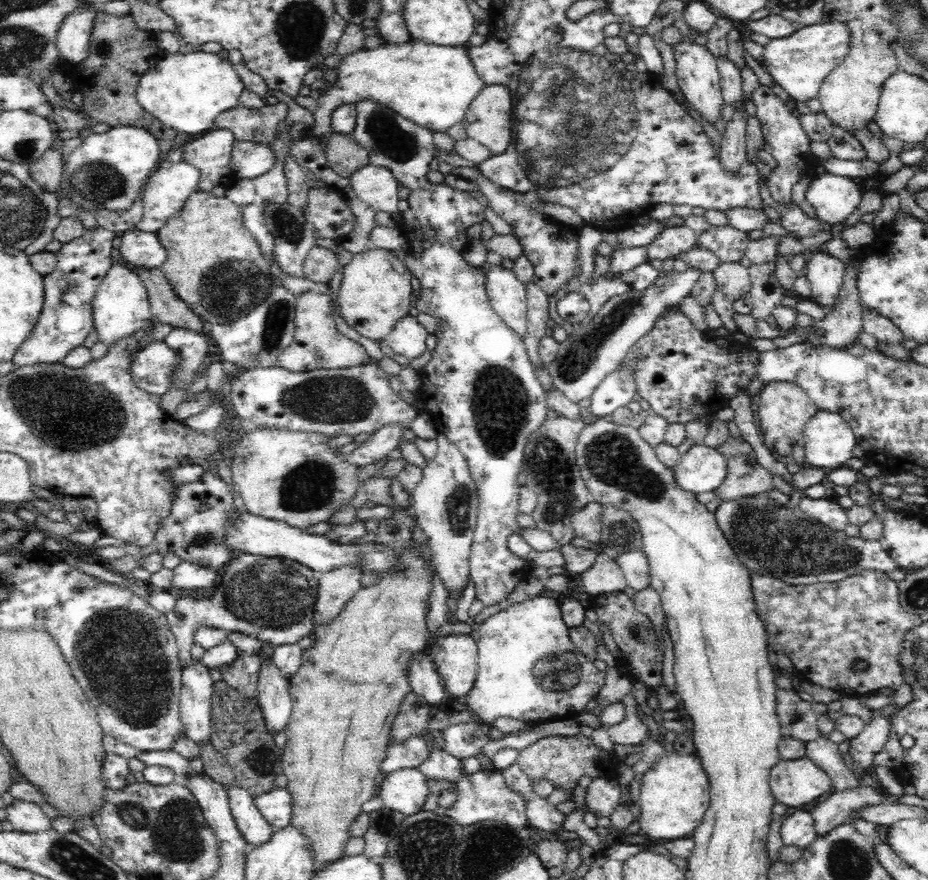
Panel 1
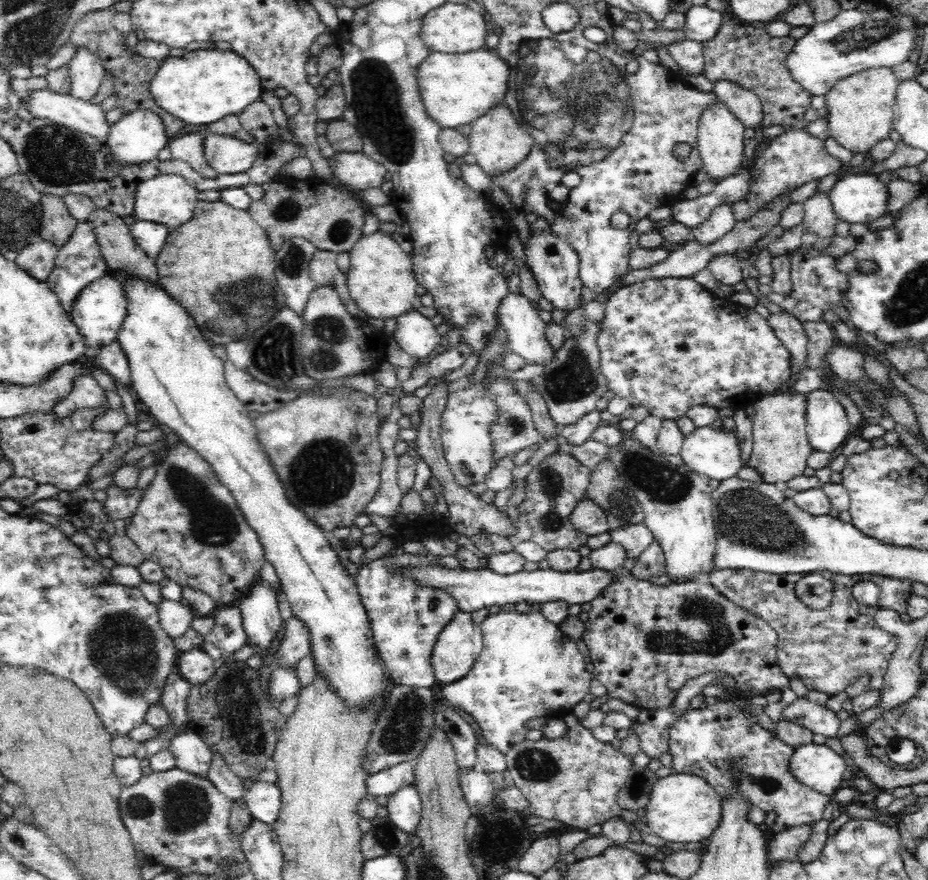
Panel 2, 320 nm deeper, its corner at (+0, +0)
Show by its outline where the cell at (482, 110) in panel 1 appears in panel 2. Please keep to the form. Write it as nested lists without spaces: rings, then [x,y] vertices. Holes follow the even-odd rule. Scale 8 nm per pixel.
[[[504,102],[490,108],[481,118],[471,123],[469,134],[469,152],[476,158],[476,165],[486,174],[498,176],[510,168],[514,168],[518,162],[522,162],[534,144],[531,135],[518,124],[518,120],[512,115],[510,108]]]

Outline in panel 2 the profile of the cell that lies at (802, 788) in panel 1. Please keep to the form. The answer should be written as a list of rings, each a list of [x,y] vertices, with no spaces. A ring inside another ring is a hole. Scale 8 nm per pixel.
[[[812,742],[794,750],[788,769],[803,785],[833,797],[842,788],[846,760],[826,743]]]

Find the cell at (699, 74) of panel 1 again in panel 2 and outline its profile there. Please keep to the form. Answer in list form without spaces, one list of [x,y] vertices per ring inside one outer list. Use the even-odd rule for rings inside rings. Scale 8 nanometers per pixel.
[[[719,99],[708,106],[698,126],[697,148],[702,159],[703,171],[709,180],[722,180],[734,176],[739,166],[744,166],[745,127],[734,117]]]

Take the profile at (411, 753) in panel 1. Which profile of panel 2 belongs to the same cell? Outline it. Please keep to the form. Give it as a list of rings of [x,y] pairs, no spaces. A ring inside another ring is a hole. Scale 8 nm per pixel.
[[[411,761],[401,762],[392,768],[366,777],[367,792],[374,797],[390,797],[393,793],[398,793],[402,786],[408,786],[414,782],[415,767]]]

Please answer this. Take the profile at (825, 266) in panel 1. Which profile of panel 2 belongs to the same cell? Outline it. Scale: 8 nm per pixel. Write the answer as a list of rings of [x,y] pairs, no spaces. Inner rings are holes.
[[[816,191],[810,196],[804,205],[804,232],[815,232],[819,238],[828,238],[835,236],[835,226],[840,222],[834,212],[832,201],[827,192]]]

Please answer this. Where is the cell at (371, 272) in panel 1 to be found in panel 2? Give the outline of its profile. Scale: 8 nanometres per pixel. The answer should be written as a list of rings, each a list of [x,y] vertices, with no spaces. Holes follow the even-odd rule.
[[[375,231],[362,235],[350,250],[350,262],[347,270],[349,293],[360,310],[370,318],[390,319],[404,315],[412,310],[412,303],[419,300],[416,294],[418,279],[413,273],[413,262],[398,242],[390,234]]]

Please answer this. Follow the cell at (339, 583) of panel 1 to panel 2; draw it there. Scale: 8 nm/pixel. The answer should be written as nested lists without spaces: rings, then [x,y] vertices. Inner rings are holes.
[[[292,615],[286,620],[283,639],[275,650],[275,666],[296,668],[298,662],[311,652],[310,639],[310,631],[307,626],[299,618]]]

